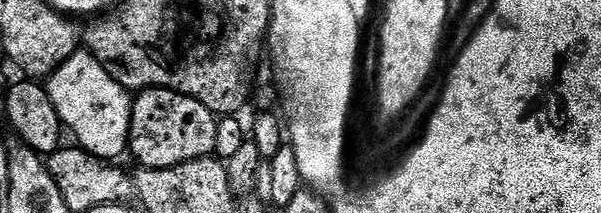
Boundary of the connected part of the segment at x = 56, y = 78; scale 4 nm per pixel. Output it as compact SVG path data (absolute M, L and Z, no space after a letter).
M80 49L46 80L45 86L53 105L68 132L75 134L74 142L90 155L104 161L118 160L122 151L126 152L131 138L132 92L121 86L94 55Z

